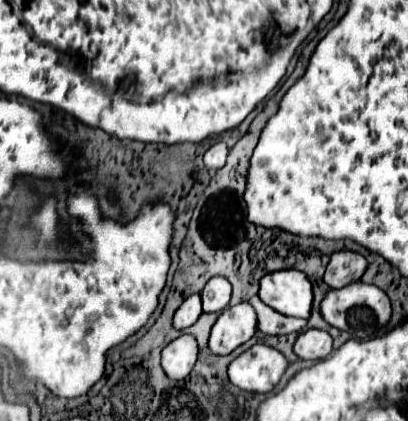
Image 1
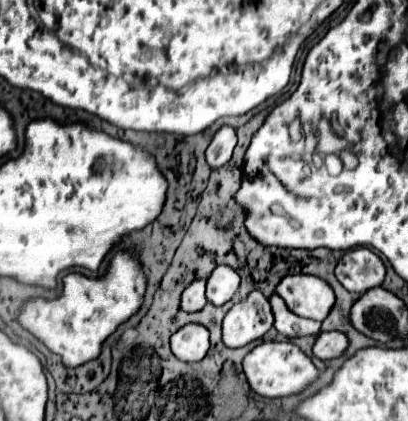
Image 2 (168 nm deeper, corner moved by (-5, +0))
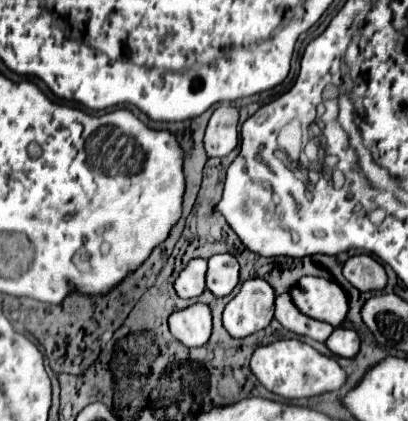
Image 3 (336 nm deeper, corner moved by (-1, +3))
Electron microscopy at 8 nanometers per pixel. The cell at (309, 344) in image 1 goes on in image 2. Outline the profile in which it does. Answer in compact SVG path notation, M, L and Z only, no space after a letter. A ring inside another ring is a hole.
M328 331L320 333L314 343L314 355L322 361L336 359L348 349L348 337L342 331Z

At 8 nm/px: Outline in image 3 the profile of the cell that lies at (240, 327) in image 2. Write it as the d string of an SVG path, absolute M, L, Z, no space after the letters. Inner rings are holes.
M246 280L240 292L226 304L222 324L232 338L246 338L264 330L274 318L274 290L266 280Z

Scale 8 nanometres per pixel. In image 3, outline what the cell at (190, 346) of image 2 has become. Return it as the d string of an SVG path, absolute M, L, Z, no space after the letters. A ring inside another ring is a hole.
M194 304L186 310L178 310L168 318L172 336L186 348L204 346L212 332L212 316L206 304Z

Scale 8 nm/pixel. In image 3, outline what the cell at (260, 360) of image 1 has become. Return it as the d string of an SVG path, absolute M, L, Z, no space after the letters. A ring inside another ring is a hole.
M276 340L272 344L260 346L252 354L250 370L266 390L290 400L338 390L346 380L346 372L332 358L322 356L312 346L300 340Z

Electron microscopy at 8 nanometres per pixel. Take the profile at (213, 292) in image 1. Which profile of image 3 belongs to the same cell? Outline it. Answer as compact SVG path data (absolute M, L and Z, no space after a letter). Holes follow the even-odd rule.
M218 254L218 256L212 256L208 260L208 272L206 272L206 288L222 298L222 296L228 296L234 286L238 284L238 262L234 256L230 254Z

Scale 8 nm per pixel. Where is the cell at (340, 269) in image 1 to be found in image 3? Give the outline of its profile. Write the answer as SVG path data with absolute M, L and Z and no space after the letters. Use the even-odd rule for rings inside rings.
M356 254L344 262L344 278L360 292L382 290L386 286L384 266L370 254Z

